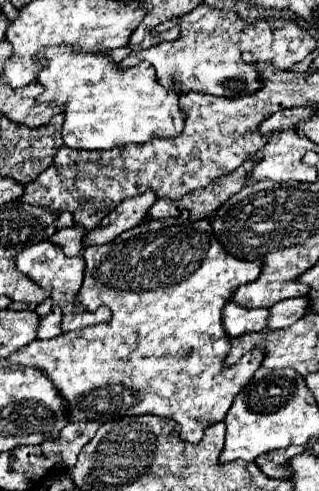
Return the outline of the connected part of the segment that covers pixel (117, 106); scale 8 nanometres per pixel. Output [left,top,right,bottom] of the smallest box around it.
[37,45,185,151]

